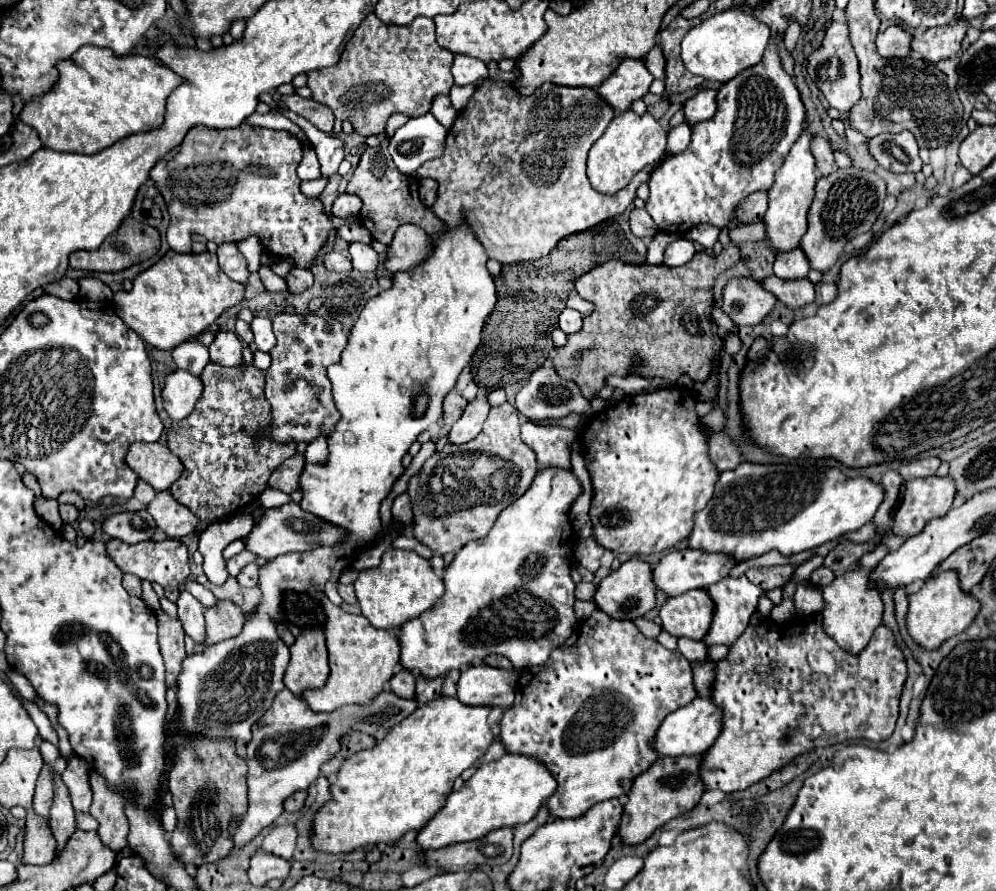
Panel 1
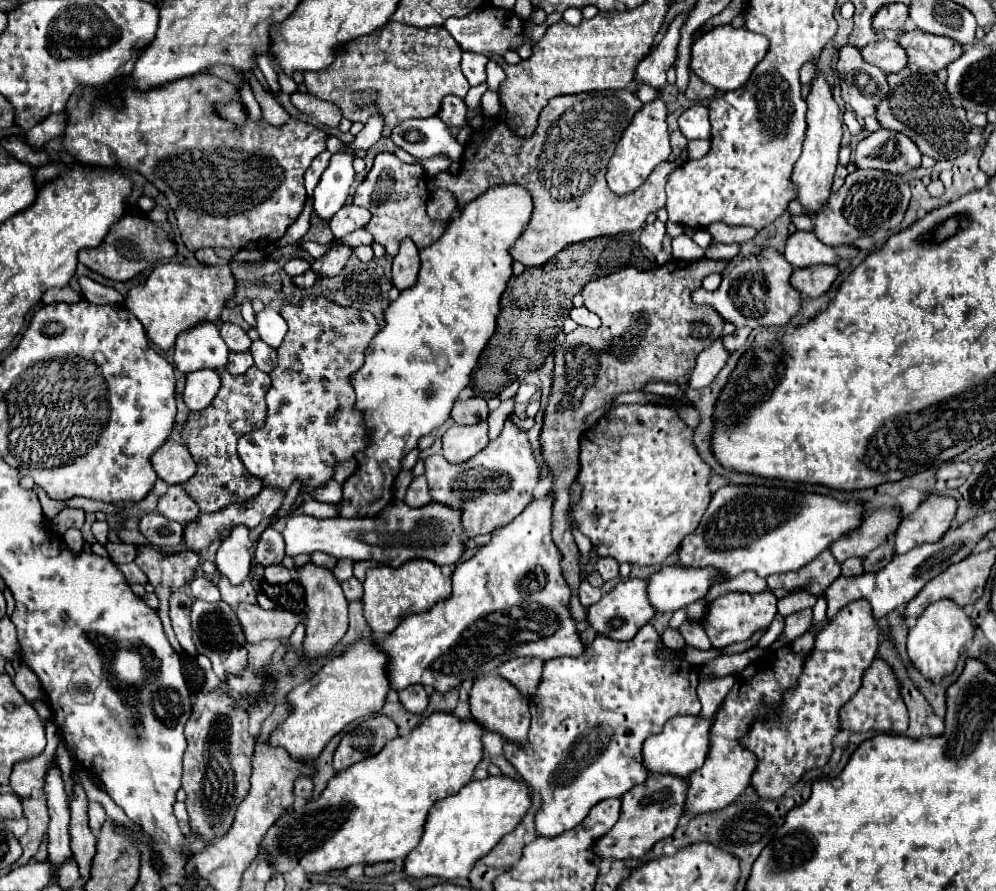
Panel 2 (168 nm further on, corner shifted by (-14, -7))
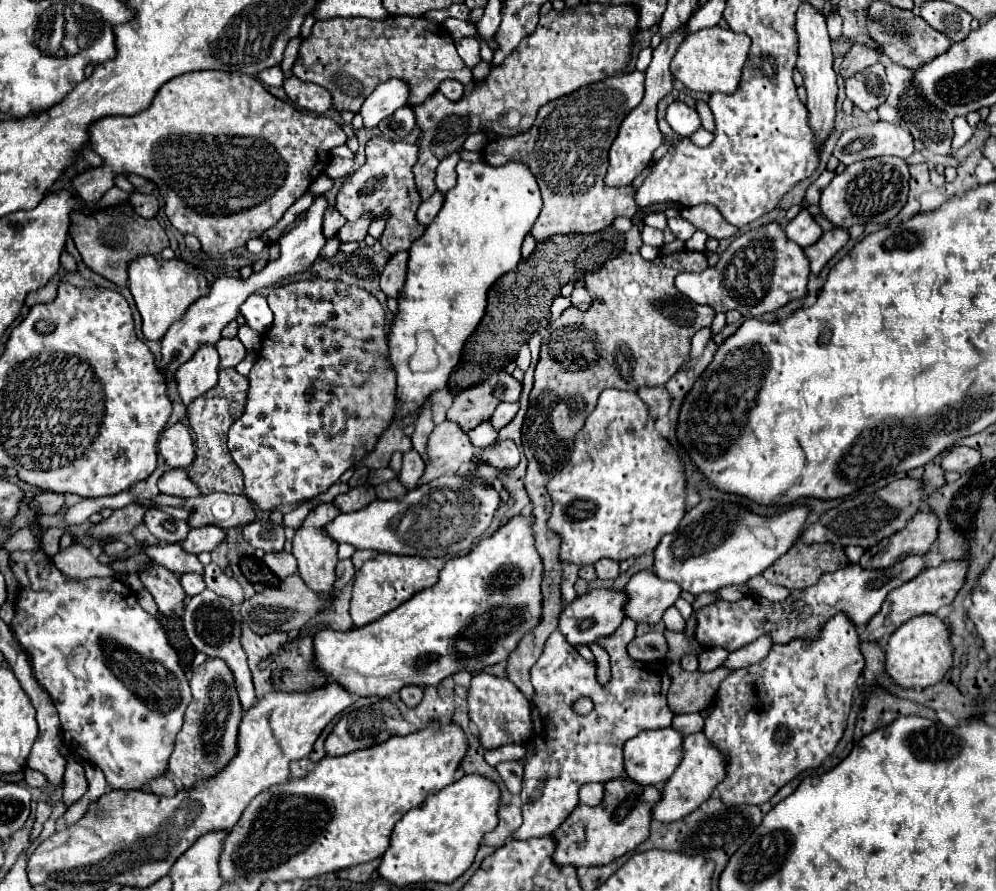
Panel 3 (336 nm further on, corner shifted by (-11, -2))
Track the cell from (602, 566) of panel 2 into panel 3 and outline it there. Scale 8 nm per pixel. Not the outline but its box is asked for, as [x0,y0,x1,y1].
[594,559,620,579]

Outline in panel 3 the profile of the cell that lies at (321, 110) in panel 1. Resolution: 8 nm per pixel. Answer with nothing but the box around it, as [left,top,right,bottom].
[284,77,332,115]

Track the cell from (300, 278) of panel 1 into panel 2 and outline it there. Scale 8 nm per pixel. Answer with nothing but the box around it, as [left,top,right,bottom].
[311,242,353,278]

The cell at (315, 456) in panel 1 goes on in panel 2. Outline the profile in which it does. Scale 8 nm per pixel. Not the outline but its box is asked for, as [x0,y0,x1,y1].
[335,460,357,482]

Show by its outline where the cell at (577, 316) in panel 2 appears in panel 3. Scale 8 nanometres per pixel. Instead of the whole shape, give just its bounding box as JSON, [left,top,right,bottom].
[570,287,592,311]

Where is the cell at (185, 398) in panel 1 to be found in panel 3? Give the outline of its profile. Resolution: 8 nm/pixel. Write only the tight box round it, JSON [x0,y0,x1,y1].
[176,345,218,405]

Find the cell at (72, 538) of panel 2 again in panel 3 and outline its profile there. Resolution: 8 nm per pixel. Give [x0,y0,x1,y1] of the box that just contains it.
[52,543,116,579]

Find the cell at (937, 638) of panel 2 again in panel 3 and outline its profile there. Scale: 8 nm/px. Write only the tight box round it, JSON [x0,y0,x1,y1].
[886,615,954,687]

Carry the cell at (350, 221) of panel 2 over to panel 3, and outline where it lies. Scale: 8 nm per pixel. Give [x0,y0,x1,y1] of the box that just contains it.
[322,207,346,239]

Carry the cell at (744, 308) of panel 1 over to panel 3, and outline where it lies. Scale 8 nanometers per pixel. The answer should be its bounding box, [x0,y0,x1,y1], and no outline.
[676,223,810,319]

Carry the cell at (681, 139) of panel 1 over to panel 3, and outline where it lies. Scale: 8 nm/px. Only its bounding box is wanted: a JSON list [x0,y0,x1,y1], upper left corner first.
[690,129,714,147]

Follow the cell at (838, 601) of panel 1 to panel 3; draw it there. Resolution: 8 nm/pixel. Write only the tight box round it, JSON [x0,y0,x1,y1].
[704,613,864,805]

